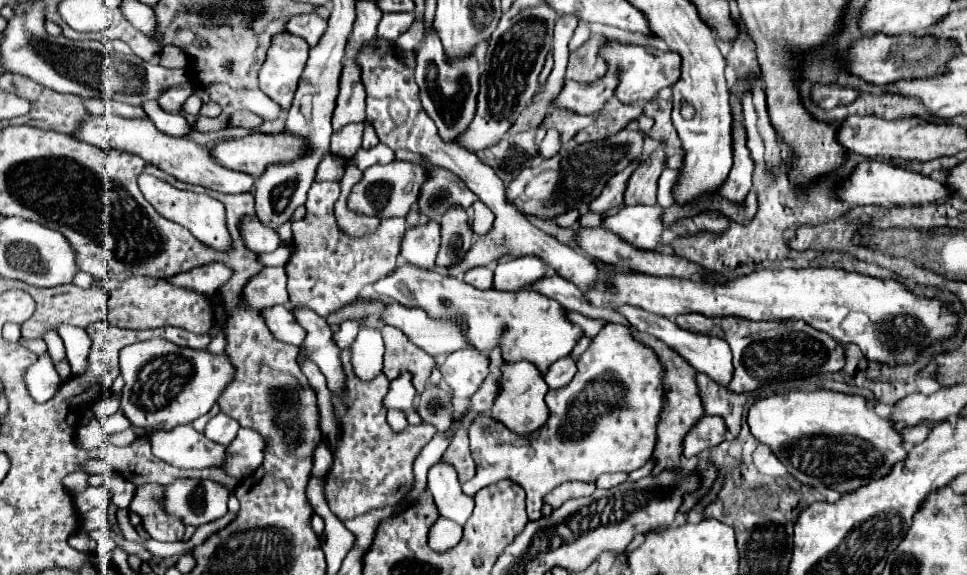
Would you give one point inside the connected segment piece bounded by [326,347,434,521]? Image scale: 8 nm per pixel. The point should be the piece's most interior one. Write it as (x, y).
(372, 466)

